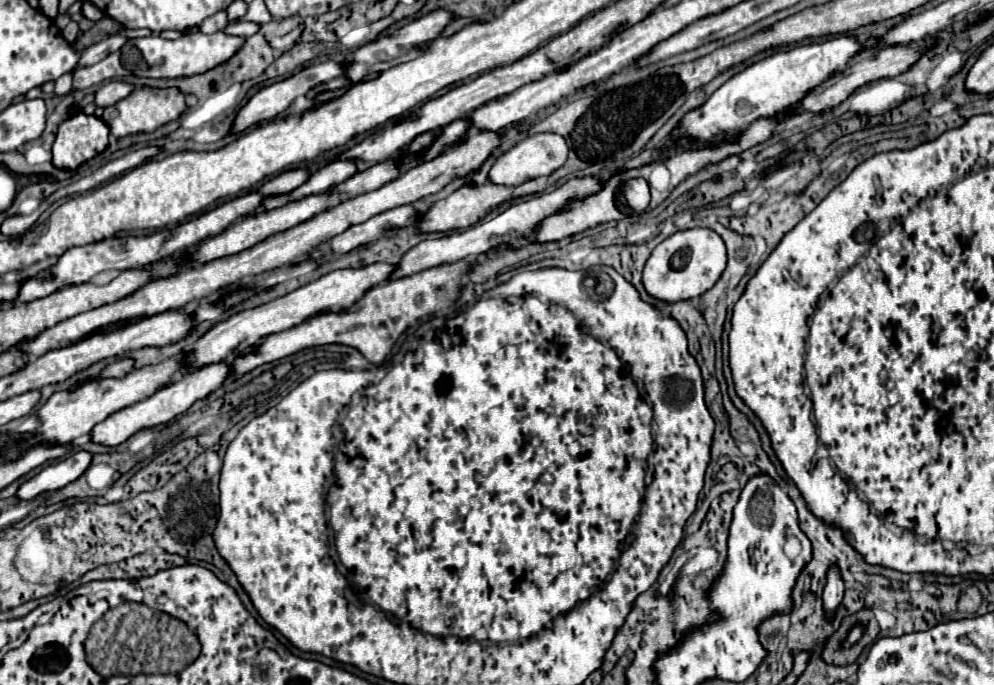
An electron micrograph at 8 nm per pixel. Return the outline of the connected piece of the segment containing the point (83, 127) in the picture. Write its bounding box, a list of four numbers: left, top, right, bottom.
[52,111,110,169]

